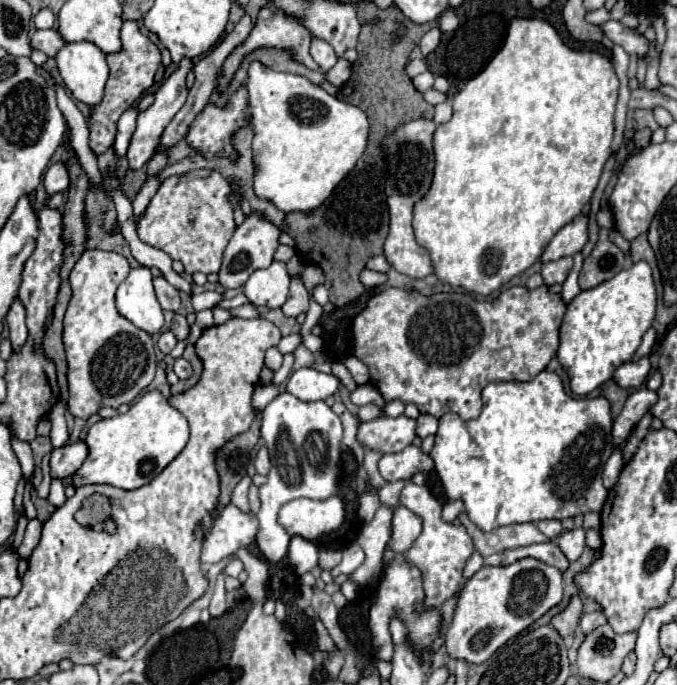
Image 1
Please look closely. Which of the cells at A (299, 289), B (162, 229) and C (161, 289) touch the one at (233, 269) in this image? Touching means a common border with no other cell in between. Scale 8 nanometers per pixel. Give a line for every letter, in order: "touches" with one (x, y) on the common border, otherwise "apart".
A: apart
B: touches (226, 248)
C: apart

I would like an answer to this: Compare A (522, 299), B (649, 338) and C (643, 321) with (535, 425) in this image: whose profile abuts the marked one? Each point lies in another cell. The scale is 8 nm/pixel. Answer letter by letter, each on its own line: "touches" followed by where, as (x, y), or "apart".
A: touches (481, 396)
B: apart
C: touches (583, 396)

